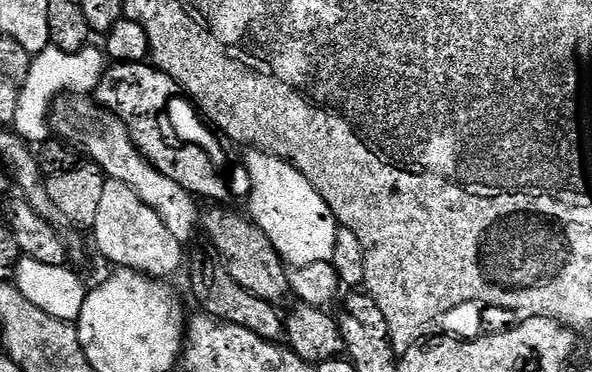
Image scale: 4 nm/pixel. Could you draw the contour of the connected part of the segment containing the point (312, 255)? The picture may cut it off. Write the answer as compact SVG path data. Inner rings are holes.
M249 150L247 155L248 179L252 182L247 214L256 227L266 233L281 260L289 268L331 263L338 224L330 213L330 205L322 201L314 185L310 185L303 173L287 159L267 155L264 151Z

